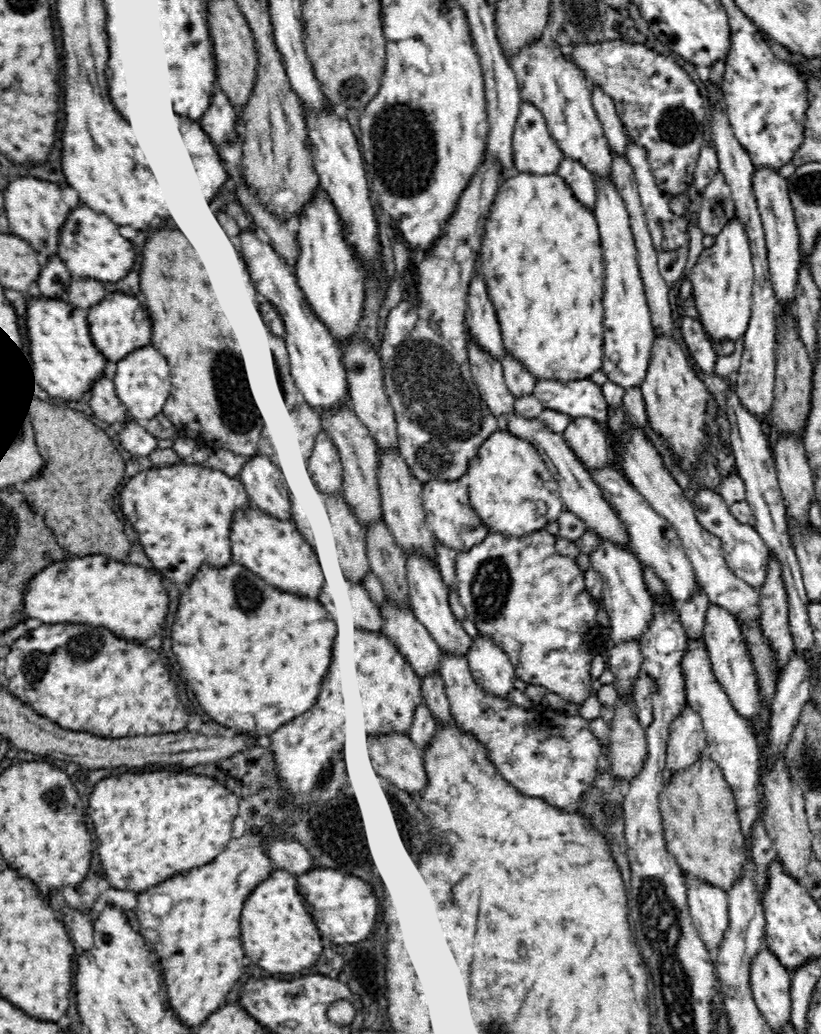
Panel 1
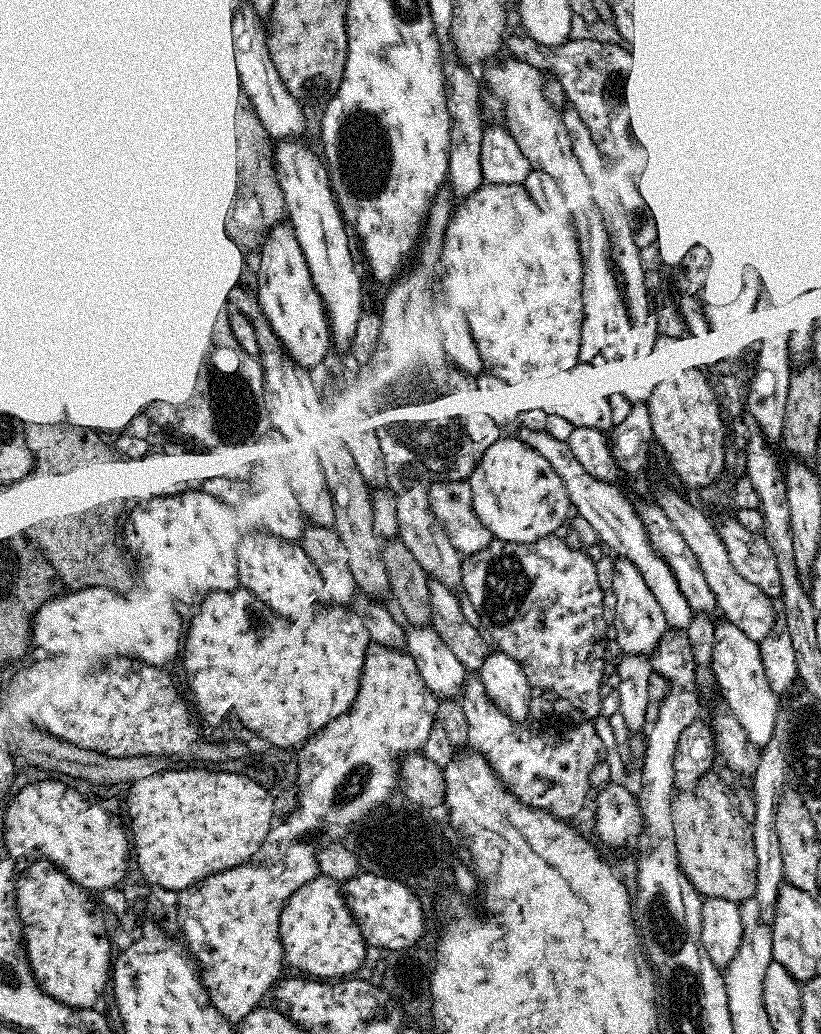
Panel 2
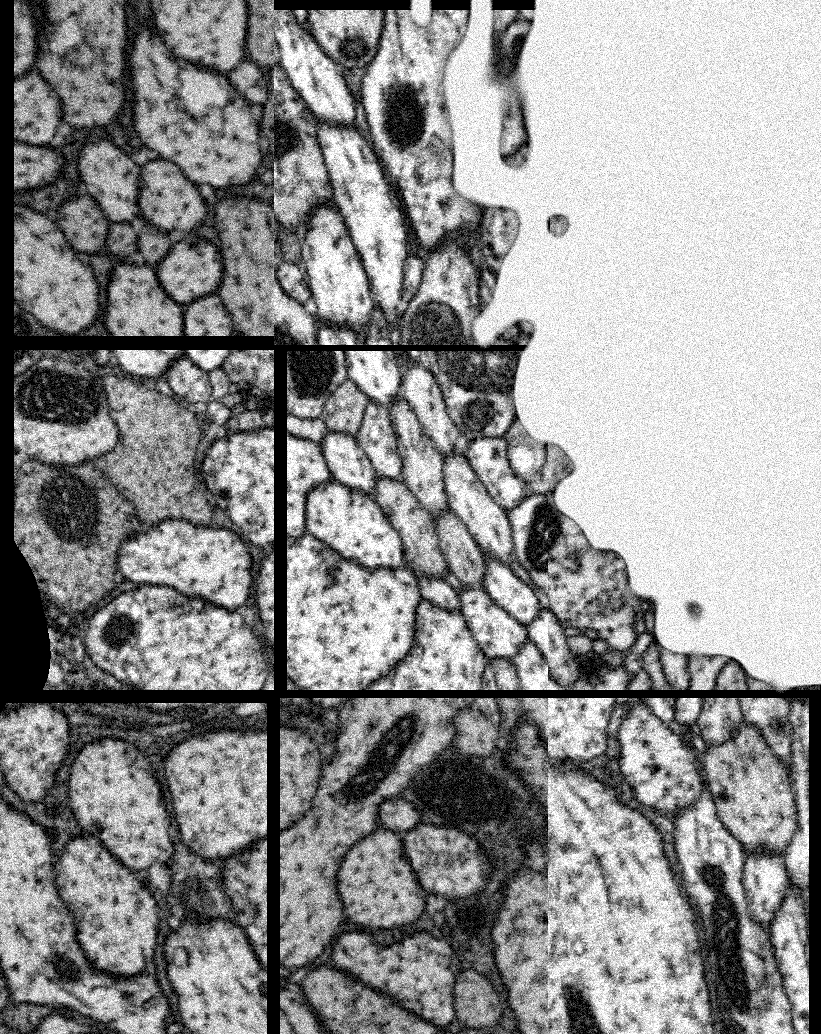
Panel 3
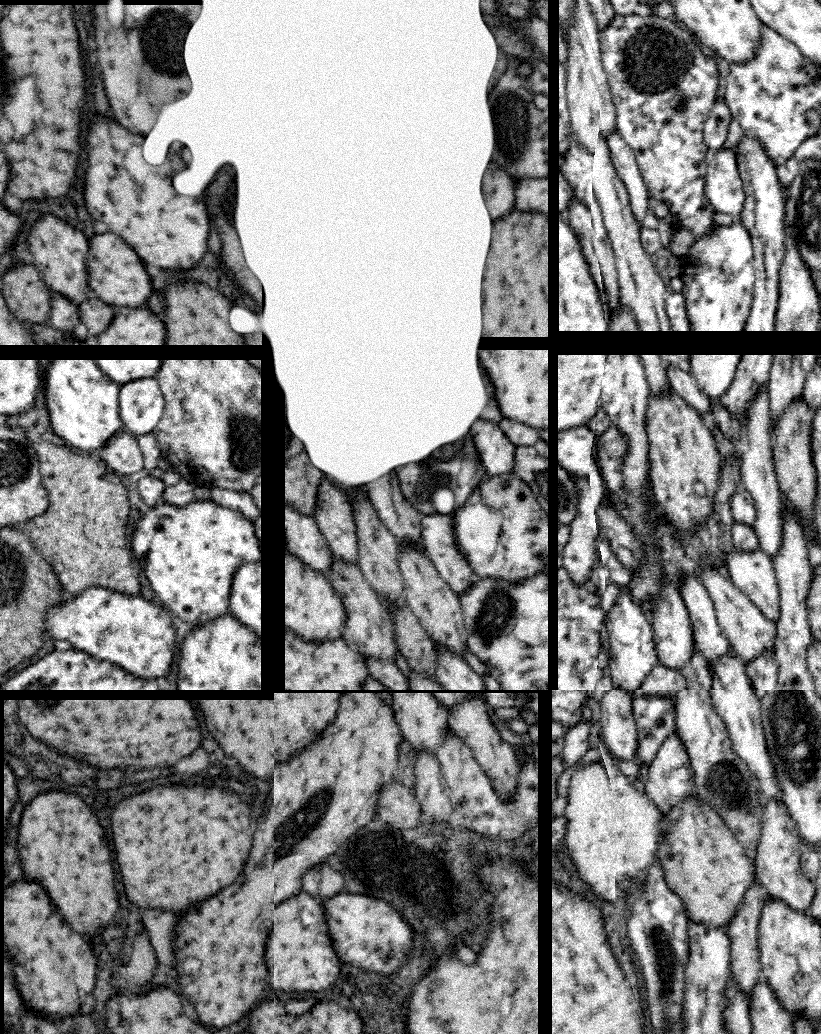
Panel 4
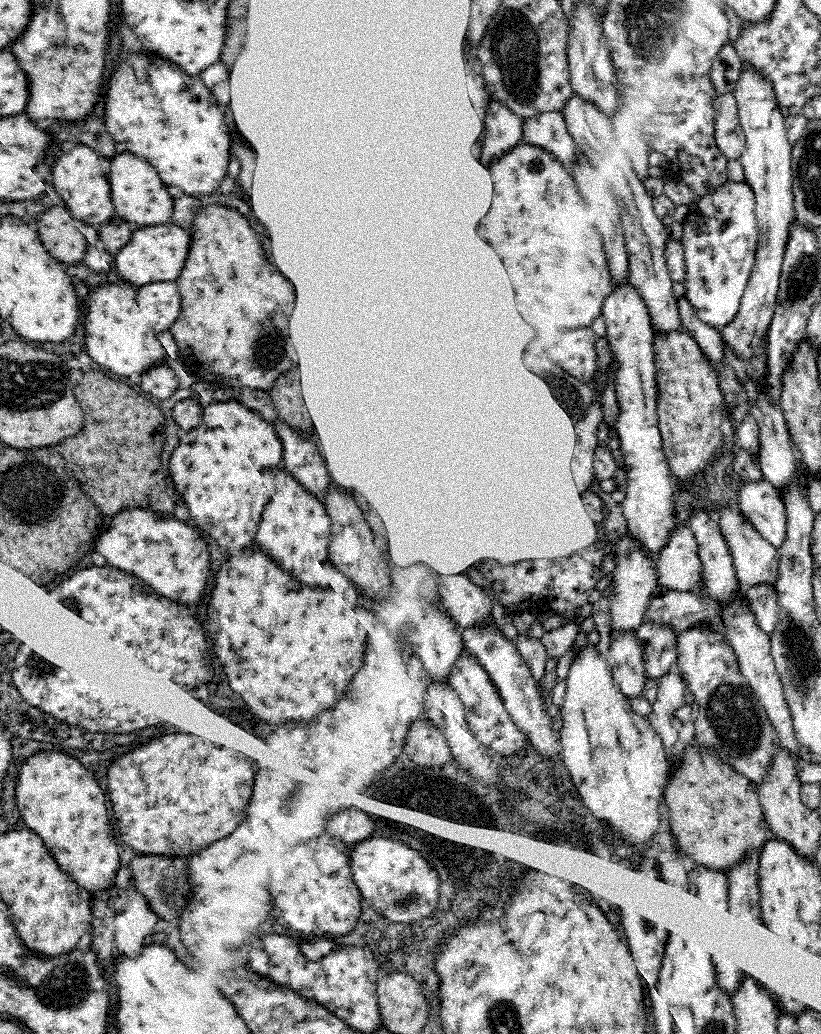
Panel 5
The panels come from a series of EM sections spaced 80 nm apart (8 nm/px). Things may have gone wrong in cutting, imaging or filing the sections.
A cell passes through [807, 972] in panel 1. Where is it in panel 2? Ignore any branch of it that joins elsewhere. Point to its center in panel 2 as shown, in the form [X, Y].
[814, 997]

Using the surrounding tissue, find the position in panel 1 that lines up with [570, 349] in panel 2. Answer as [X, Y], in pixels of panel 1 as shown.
[593, 352]

